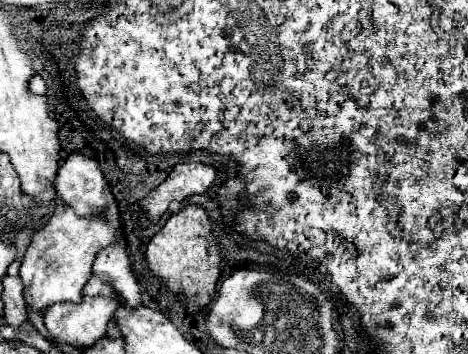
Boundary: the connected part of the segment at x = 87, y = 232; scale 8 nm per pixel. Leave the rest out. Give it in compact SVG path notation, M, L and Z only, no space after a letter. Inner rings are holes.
M64 206L54 212L50 220L32 236L32 244L28 246L22 262L20 262L20 280L24 284L22 296L26 304L34 312L44 312L52 304L72 302L78 304L82 298L82 288L92 276L92 262L100 248L116 242L118 232L110 224L106 216L80 218L72 212L72 208Z

